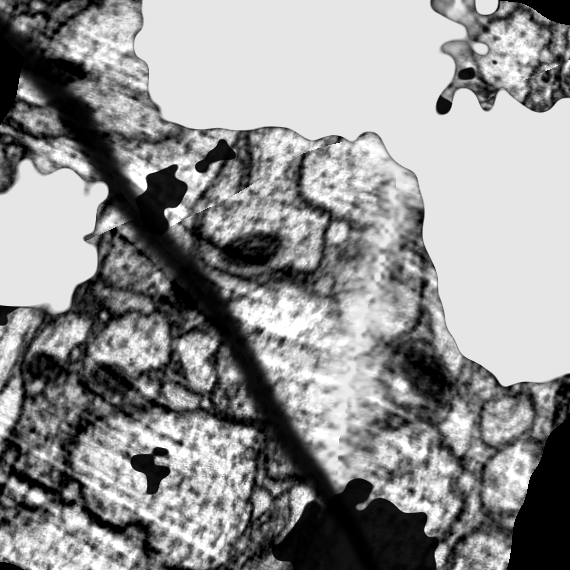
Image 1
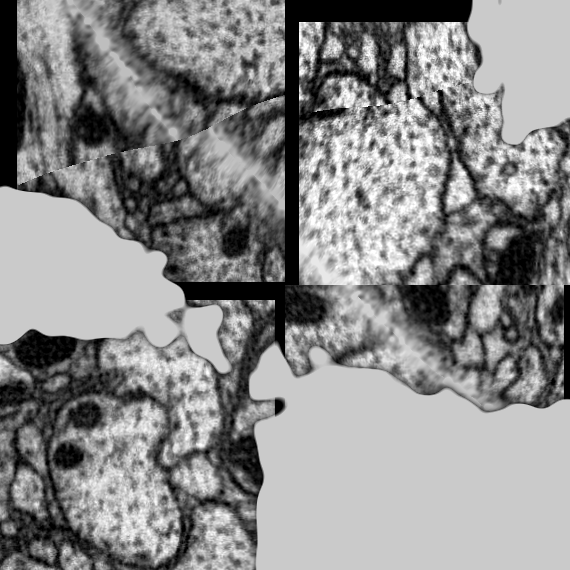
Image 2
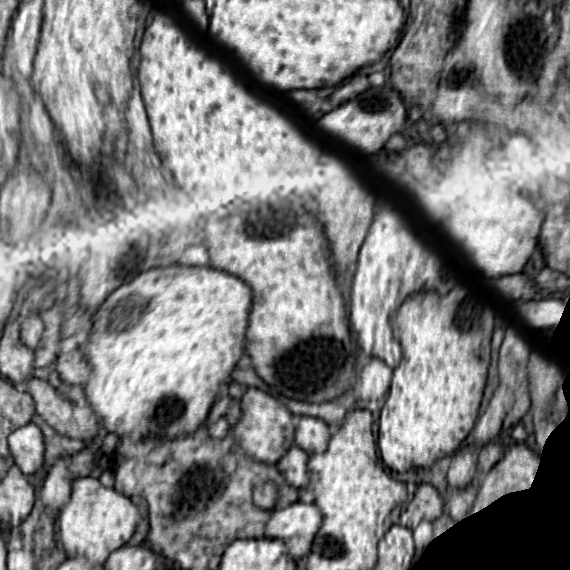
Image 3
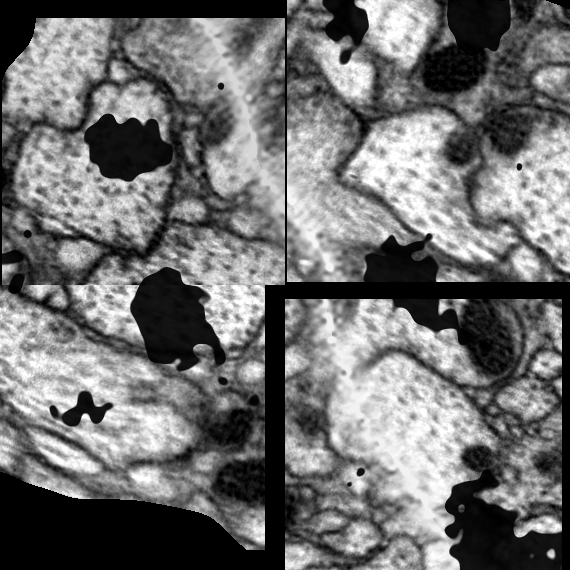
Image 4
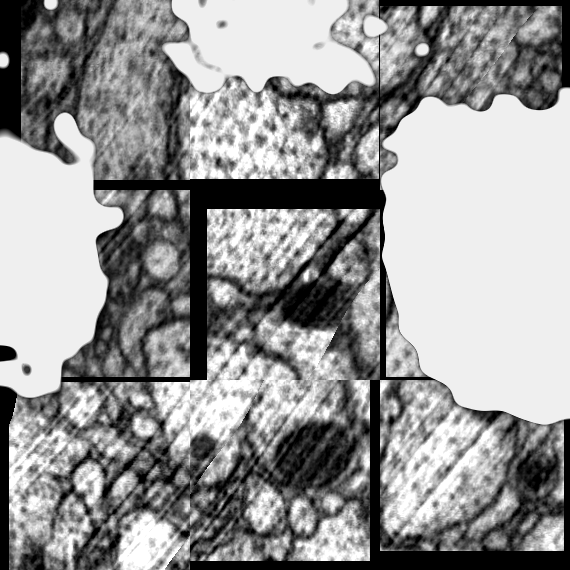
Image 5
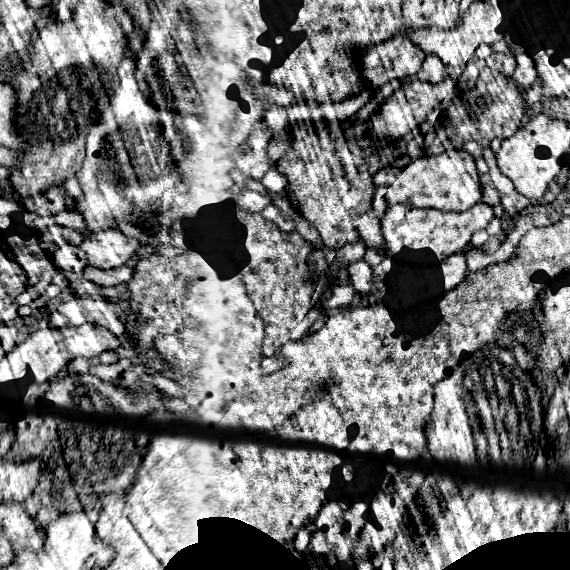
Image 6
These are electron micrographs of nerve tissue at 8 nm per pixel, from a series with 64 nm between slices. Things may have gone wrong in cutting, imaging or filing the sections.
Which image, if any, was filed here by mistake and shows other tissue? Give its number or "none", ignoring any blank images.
6

